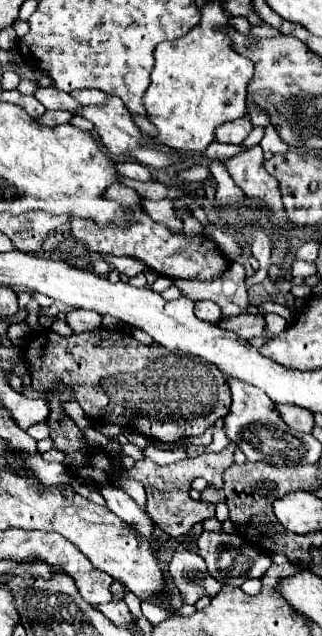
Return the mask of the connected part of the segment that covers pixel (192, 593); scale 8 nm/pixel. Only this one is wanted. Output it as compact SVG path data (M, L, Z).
M188 550L176 552L170 562L170 576L180 590L184 604L194 604L202 596L214 596L222 584L206 570L206 562Z

